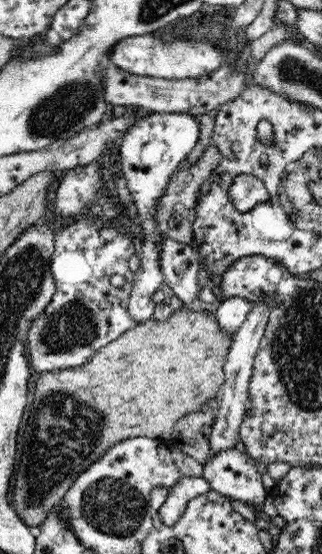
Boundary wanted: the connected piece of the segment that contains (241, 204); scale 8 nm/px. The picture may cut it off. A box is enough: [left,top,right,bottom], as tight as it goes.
[230,175,270,215]

